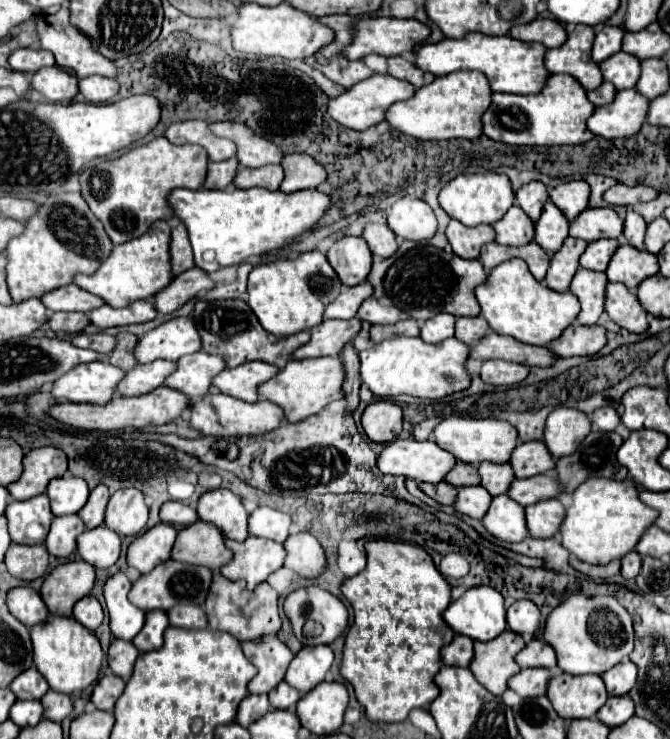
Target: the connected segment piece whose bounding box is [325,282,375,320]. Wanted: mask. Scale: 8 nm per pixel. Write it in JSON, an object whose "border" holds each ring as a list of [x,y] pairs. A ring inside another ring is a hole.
{"border":[[[361,282],[357,286],[351,288],[343,288],[343,294],[339,294],[339,298],[335,302],[331,302],[331,306],[327,306],[325,310],[325,318],[339,318],[339,320],[349,320],[355,318],[359,306],[371,298],[375,292],[375,288],[369,282]]]}

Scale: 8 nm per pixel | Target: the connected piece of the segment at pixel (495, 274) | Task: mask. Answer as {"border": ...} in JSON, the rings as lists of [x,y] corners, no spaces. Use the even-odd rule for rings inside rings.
{"border":[[[523,260],[503,262],[489,274],[487,282],[477,290],[477,300],[481,304],[481,314],[489,322],[493,332],[513,336],[523,344],[549,346],[561,332],[577,318],[579,300],[571,292],[553,292],[543,282],[537,282]]]}

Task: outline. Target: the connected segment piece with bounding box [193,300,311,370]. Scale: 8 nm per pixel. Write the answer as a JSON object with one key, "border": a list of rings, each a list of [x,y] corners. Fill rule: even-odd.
{"border":[[[217,300],[217,306],[215,306],[215,302],[197,302],[193,320],[201,334],[203,350],[207,354],[223,356],[229,368],[241,366],[245,362],[261,360],[261,362],[273,364],[281,370],[291,360],[291,354],[299,346],[307,344],[311,338],[309,332],[299,332],[299,334],[287,336],[287,338],[277,338],[277,336],[265,332],[263,326],[259,324],[257,316],[253,314],[253,310],[249,308],[249,304],[243,300]]]}

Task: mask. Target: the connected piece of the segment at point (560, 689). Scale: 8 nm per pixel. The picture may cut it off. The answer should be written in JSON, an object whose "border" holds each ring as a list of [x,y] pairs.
{"border":[[[555,672],[547,686],[547,698],[561,718],[573,720],[595,716],[599,706],[607,700],[607,692],[601,676],[571,676],[565,672]]]}

